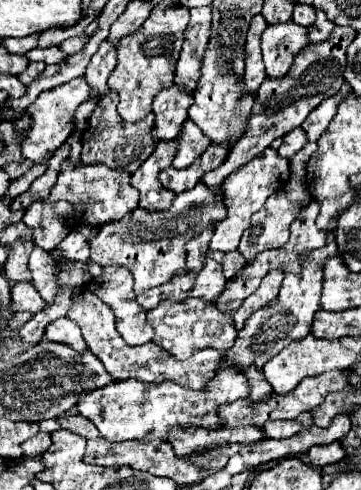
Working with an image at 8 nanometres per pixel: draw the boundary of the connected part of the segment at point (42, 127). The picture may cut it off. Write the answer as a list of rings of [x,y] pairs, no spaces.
[[[74,78],[74,80],[70,80],[62,86],[56,86],[52,90],[42,92],[36,98],[36,102],[26,110],[28,114],[32,114],[32,128],[22,138],[22,154],[26,158],[30,158],[34,164],[40,164],[48,152],[54,152],[56,148],[60,148],[64,144],[64,140],[74,132],[74,112],[76,112],[76,108],[82,102],[96,98],[96,94],[98,92],[88,86],[86,78]]]

